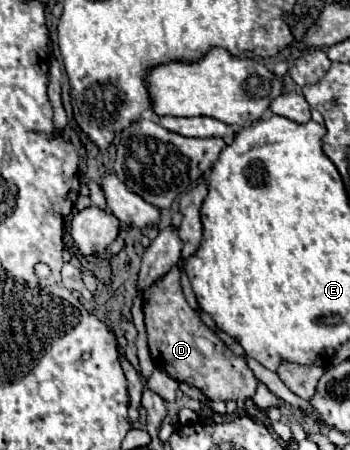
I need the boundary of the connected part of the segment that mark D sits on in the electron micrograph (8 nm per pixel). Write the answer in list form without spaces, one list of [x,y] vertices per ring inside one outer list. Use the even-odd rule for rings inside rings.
[[[172,268],[156,286],[152,286],[152,306],[144,306],[144,324],[152,360],[156,368],[164,370],[170,378],[196,386],[208,400],[244,400],[254,396],[258,386],[256,376],[246,360],[236,356],[188,306],[178,268]]]

